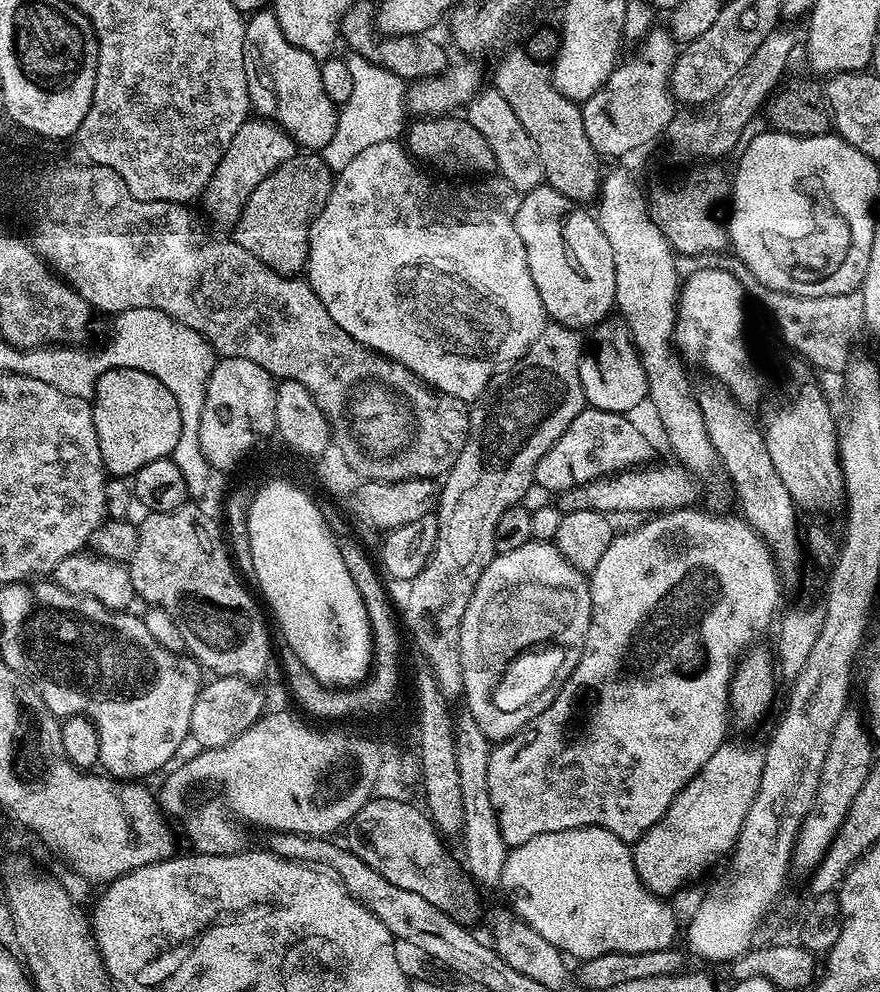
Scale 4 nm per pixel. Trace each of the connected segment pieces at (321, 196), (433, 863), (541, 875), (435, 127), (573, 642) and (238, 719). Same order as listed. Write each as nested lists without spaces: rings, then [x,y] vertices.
[[[300,150],[278,170],[274,170],[246,198],[240,220],[234,226],[234,239],[275,272],[300,274],[308,263],[308,235],[316,215],[330,198],[334,173],[323,155]]]
[[[375,797],[367,800],[346,825],[346,846],[358,858],[362,858],[382,878],[402,886],[402,890],[414,890],[414,894],[434,902],[438,910],[468,926],[480,912],[480,896],[477,885],[467,871],[448,853],[445,837],[440,834],[423,807],[415,808],[407,800],[391,800]]]
[[[575,828],[574,830],[562,830],[554,834],[538,834],[538,838],[530,838],[530,842],[526,842],[522,846],[511,849],[504,863],[502,870],[502,878],[499,887],[508,891],[508,900],[511,911],[515,913],[519,919],[523,920],[534,930],[538,930],[538,934],[542,934],[542,938],[546,938],[546,942],[550,942],[554,947],[559,948],[565,957],[577,956],[577,961],[583,962],[590,958],[598,958],[602,954],[610,954],[611,952],[649,952],[650,950],[666,950],[673,947],[676,941],[676,912],[671,908],[671,903],[665,902],[661,897],[653,894],[642,882],[642,878],[638,874],[638,870],[634,866],[634,858],[632,857],[632,849],[622,839],[614,834],[610,834],[610,830],[605,828]]]
[[[463,115],[425,116],[413,121],[413,124],[409,123],[406,128],[406,147],[417,161],[425,165],[433,164],[444,172],[488,174],[496,168],[494,150],[490,150],[486,138],[482,138],[482,134],[478,134],[478,130],[474,130],[474,126]]]
[[[533,538],[526,542],[526,546],[518,546],[518,550],[497,554],[490,566],[486,566],[482,578],[478,578],[470,606],[466,606],[460,627],[462,656],[498,656],[498,670],[507,672],[514,658],[551,642],[564,649],[565,665],[575,664],[580,659],[586,634],[590,630],[592,599],[588,582],[589,577],[570,566],[570,562],[566,562],[566,558],[556,549],[555,543],[546,540]]]
[[[216,676],[209,684],[207,681],[196,696],[194,714],[190,714],[191,739],[196,739],[201,749],[217,748],[226,746],[226,742],[234,742],[238,734],[245,732],[266,711],[260,686],[240,676]]]

